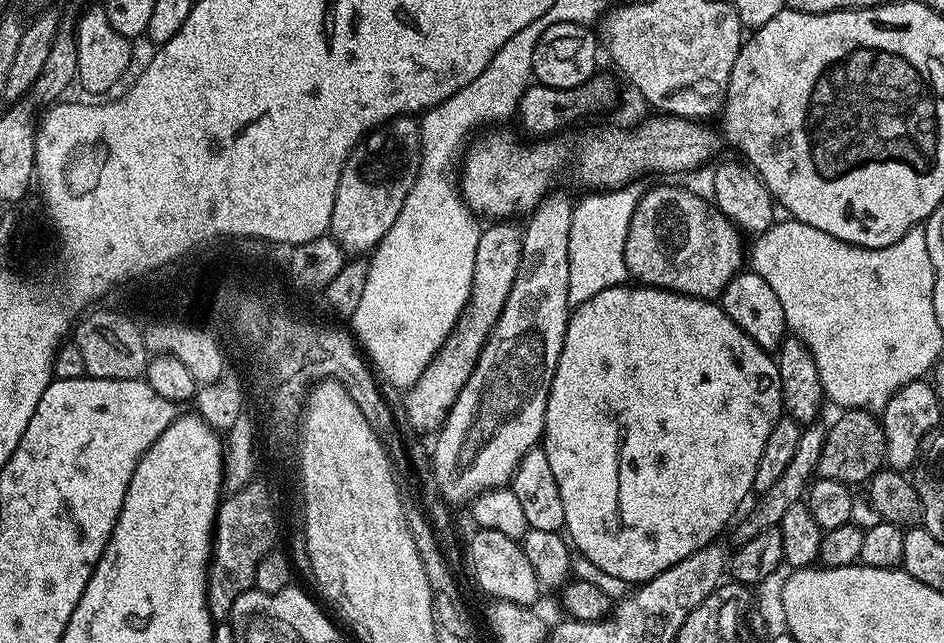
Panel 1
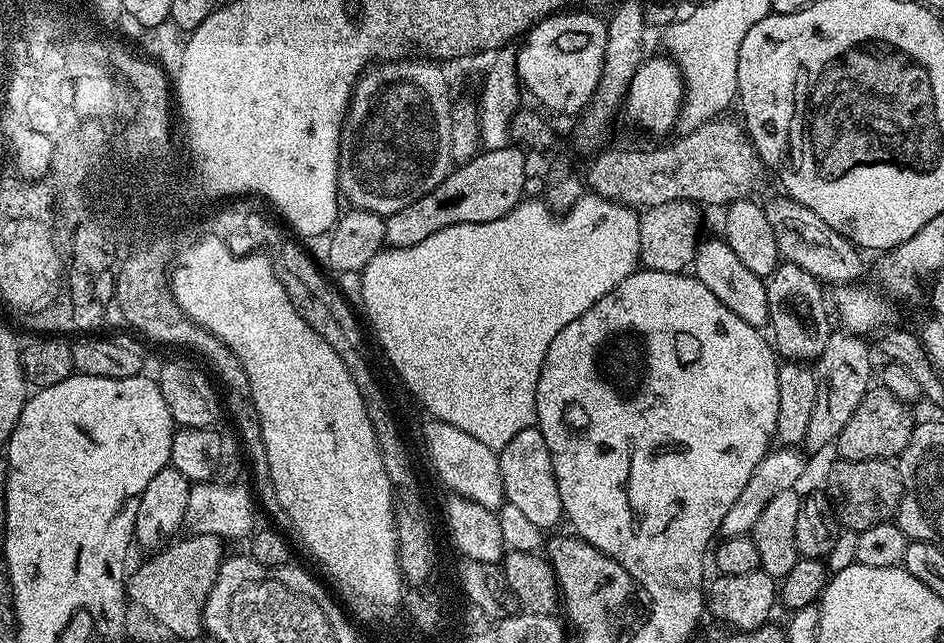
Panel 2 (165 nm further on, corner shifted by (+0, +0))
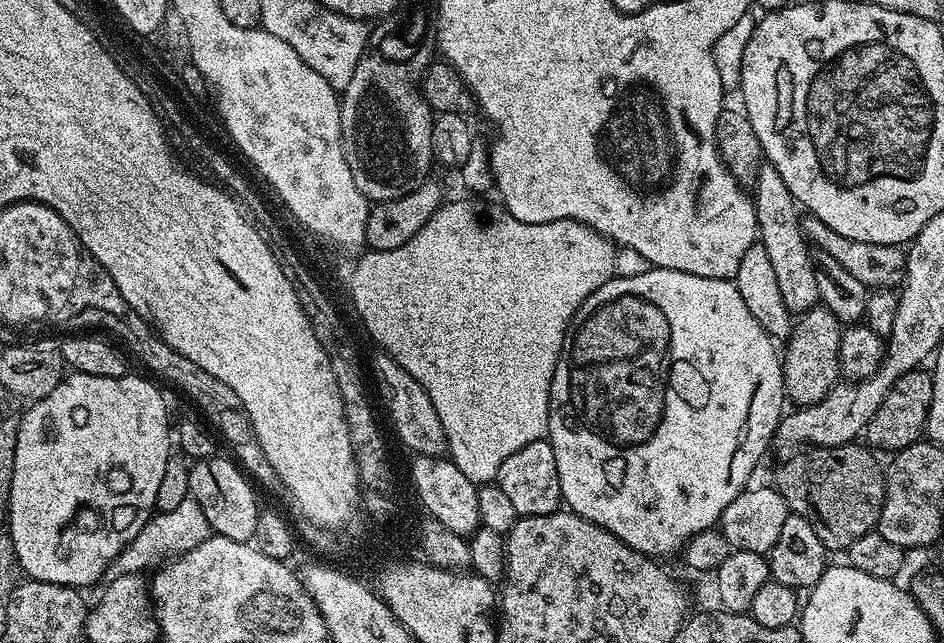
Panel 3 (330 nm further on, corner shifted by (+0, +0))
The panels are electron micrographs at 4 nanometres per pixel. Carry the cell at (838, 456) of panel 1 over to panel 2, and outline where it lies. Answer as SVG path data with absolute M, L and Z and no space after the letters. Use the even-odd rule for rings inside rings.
M882 386L868 389L866 398L862 398L858 410L854 410L850 422L842 426L842 434L838 434L834 448L838 450L841 460L892 460L899 458L906 450L912 437L914 419L909 409L890 390Z

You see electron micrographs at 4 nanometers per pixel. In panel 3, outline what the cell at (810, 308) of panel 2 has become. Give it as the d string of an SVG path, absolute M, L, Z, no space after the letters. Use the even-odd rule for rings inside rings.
M764 162L760 166L754 185L754 203L758 240L763 244L766 254L770 254L774 278L778 278L778 290L782 290L782 302L786 302L786 310L793 314L810 311L820 304L816 277L818 269L813 253L808 253L810 244L804 237L801 209L790 194L790 186L782 182L782 174L778 174L778 170L774 170L770 163Z

